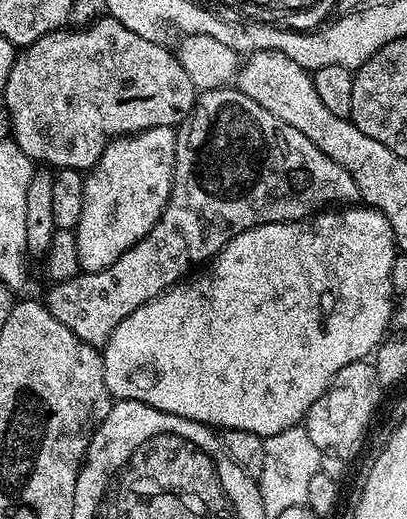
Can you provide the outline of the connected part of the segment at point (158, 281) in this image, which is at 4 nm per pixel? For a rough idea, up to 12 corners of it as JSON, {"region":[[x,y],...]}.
{"region":[[239,89],[200,91],[165,211],[50,285],[104,347],[239,232],[356,203],[347,168]]}

